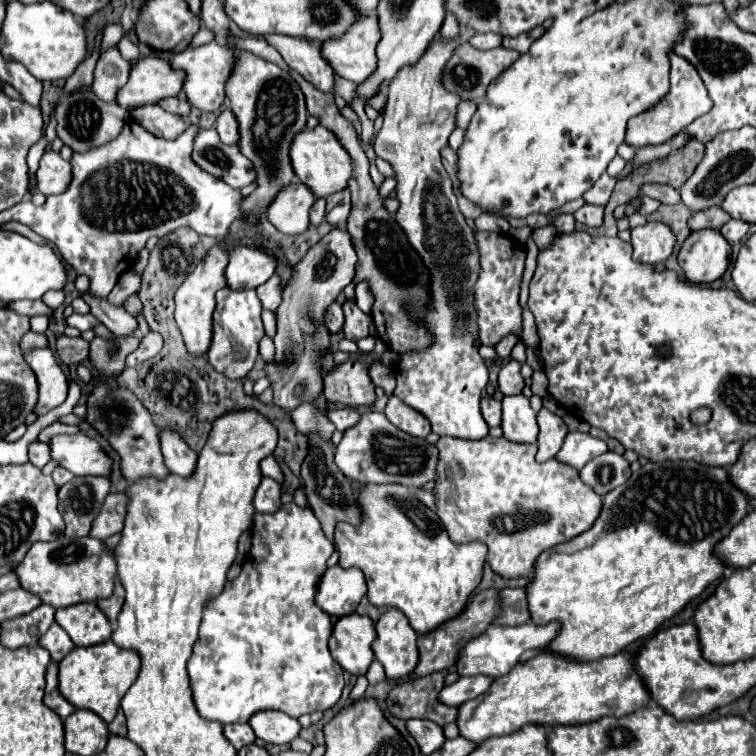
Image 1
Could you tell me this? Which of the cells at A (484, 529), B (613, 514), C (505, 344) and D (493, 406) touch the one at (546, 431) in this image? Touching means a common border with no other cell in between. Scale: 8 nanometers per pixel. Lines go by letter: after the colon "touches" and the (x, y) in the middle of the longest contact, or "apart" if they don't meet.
A: touches (540, 461)
B: apart
C: apart
D: apart

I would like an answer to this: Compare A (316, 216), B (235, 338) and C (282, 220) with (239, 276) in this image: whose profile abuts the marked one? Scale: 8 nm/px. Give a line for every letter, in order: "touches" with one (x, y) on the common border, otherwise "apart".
A: apart
B: touches (240, 289)
C: apart

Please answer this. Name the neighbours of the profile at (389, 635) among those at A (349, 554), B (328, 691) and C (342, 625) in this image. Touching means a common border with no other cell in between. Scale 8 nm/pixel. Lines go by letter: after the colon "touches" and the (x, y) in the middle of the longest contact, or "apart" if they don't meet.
A: touches (406, 616)
B: apart
C: touches (373, 640)

